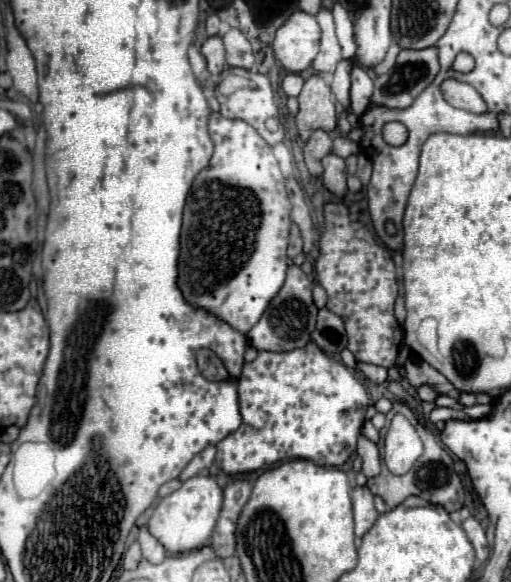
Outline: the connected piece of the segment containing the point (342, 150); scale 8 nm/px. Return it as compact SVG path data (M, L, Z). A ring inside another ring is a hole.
M338 136L336 140L334 140L334 150L332 150L336 156L342 156L342 158L348 158L350 154L358 154L358 146L354 144L354 142L350 142L350 140L346 140L346 138L342 138L342 136Z

